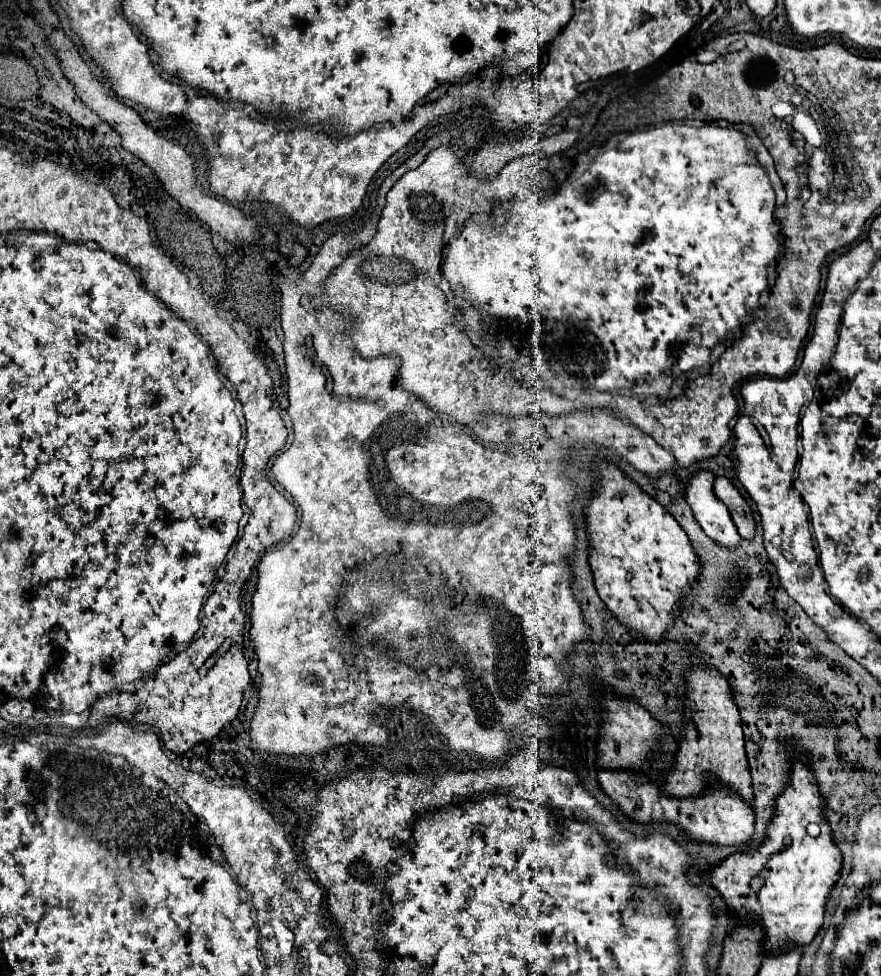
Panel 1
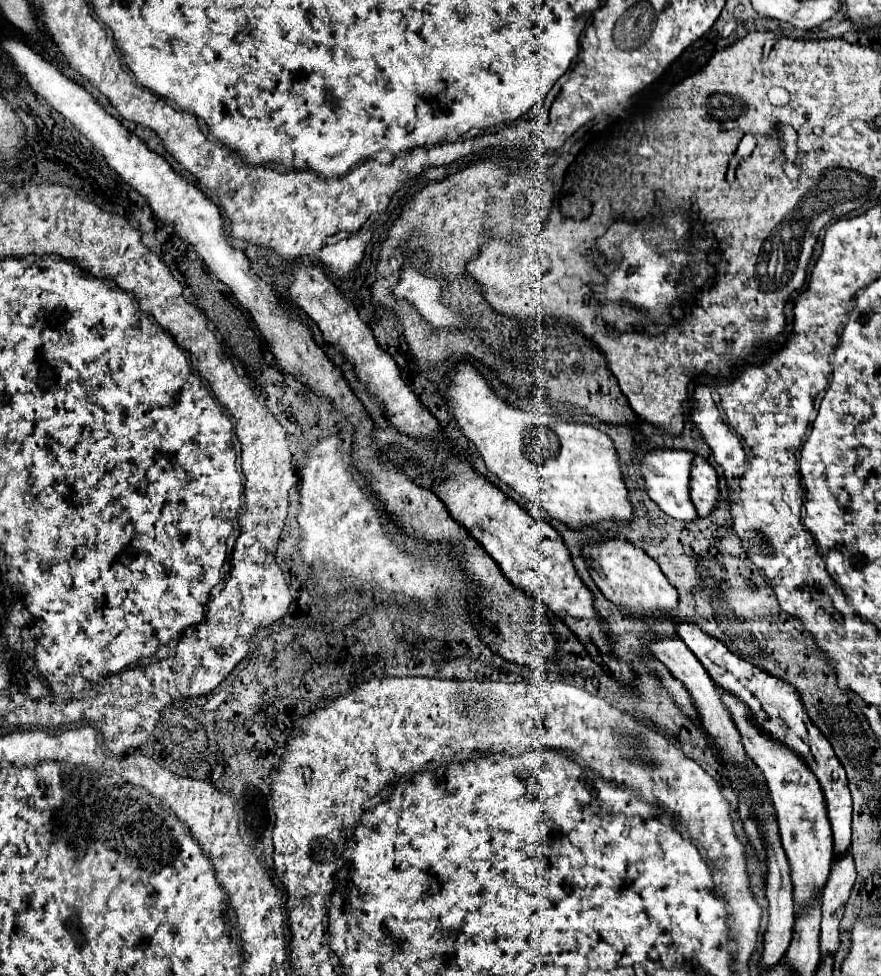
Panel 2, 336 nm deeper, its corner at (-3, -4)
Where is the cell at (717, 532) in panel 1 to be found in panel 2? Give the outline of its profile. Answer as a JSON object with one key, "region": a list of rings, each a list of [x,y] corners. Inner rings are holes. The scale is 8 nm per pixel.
{"region":[[[653,449],[651,453],[641,457],[639,469],[641,477],[645,479],[645,491],[647,495],[659,505],[661,511],[671,515],[673,519],[681,521],[691,521],[697,519],[697,511],[691,503],[689,497],[689,471],[691,471],[691,459],[695,455],[691,451],[681,451],[681,449]]]}

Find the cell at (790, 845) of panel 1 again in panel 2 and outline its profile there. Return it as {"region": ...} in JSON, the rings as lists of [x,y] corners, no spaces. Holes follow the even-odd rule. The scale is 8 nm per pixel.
{"region":[[[677,623],[675,631],[677,631],[679,639],[683,639],[685,645],[703,663],[703,667],[707,669],[707,673],[711,675],[711,679],[715,679],[715,683],[719,687],[723,685],[733,695],[739,695],[739,699],[743,699],[751,707],[751,711],[755,711],[755,719],[759,719],[759,723],[763,723],[763,727],[767,727],[767,731],[771,731],[771,735],[775,735],[775,739],[783,739],[783,743],[787,743],[795,753],[799,753],[805,759],[805,763],[809,763],[809,767],[815,771],[815,775],[821,783],[821,789],[823,789],[823,795],[827,801],[827,811],[829,811],[833,839],[835,839],[835,847],[833,847],[835,855],[843,855],[845,851],[849,851],[849,845],[851,845],[851,795],[849,795],[849,787],[847,787],[845,769],[839,763],[839,759],[835,757],[831,743],[811,723],[795,687],[769,675],[767,671],[755,667],[753,663],[737,657],[719,639],[701,631],[693,623]]]}

